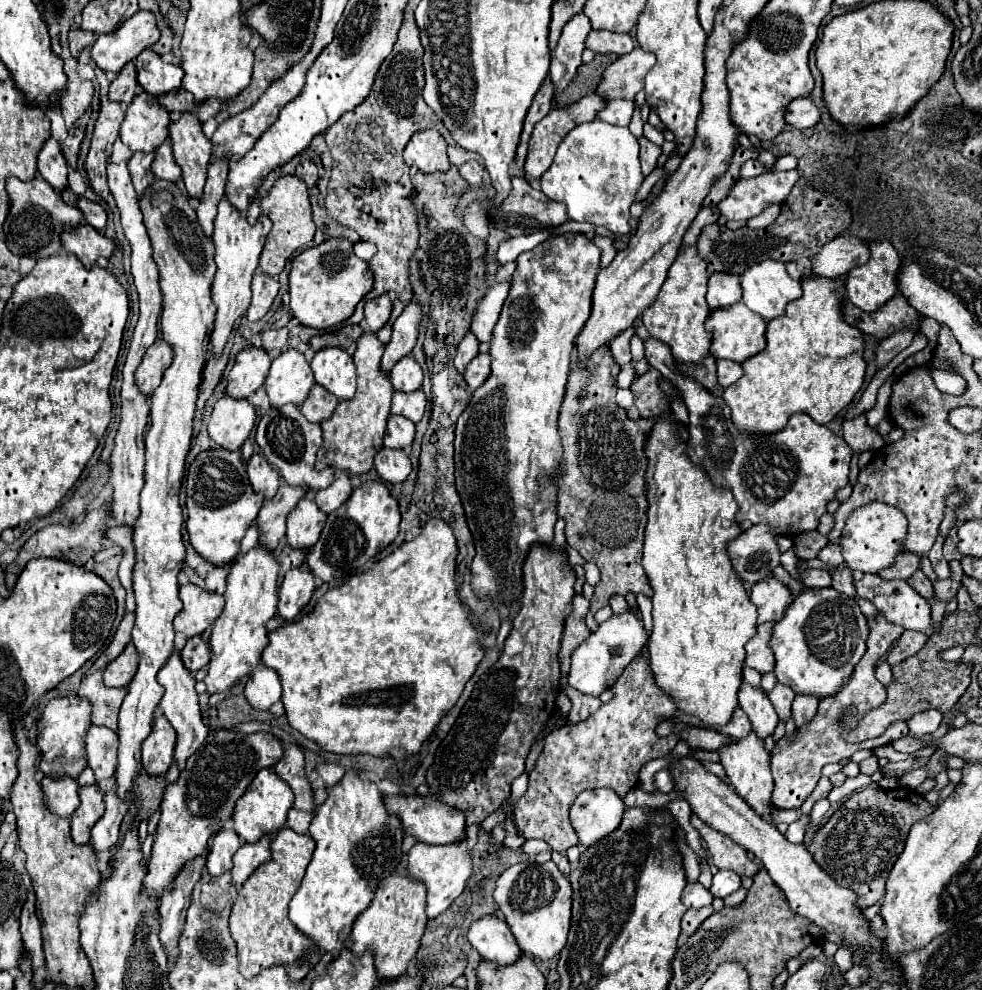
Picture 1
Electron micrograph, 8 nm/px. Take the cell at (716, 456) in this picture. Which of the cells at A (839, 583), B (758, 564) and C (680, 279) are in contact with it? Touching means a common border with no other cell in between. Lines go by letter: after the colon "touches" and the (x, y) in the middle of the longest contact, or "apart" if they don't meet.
A: apart
B: touches (769, 524)
C: touches (666, 345)

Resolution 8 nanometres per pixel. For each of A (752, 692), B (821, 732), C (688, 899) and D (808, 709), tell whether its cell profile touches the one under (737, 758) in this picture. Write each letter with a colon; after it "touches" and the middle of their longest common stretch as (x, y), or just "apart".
A: touches (757, 735)
B: touches (773, 780)
C: apart
D: apart

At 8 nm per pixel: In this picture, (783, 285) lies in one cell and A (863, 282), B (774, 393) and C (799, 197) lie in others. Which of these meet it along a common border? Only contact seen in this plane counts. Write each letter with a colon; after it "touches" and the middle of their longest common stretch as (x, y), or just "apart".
A: apart
B: touches (788, 302)
C: touches (762, 260)

